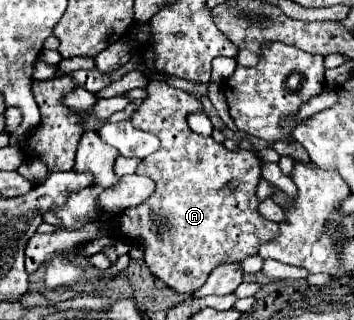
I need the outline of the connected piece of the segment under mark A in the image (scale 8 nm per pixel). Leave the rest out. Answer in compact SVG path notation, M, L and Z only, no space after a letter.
M150 80L150 96L132 114L132 124L160 138L160 148L146 156L136 174L146 174L156 182L154 194L138 204L136 208L126 208L122 214L110 218L114 232L130 238L126 242L138 242L144 248L144 260L154 276L166 282L172 290L182 294L196 292L208 278L208 274L222 262L242 262L246 256L258 254L264 242L276 238L280 228L258 214L256 186L262 178L260 158L250 150L240 149L230 152L224 144L216 142L212 136L200 136L188 128L188 114L200 112L202 105L192 94L176 90L166 82Z

